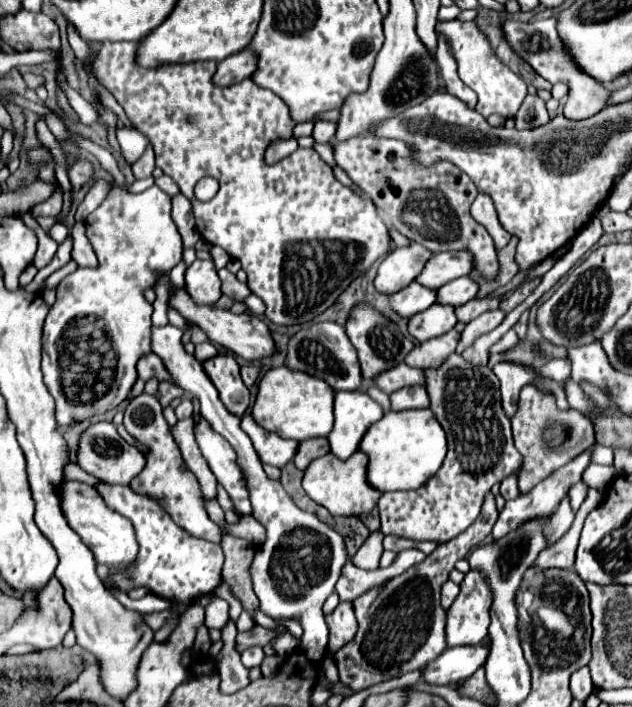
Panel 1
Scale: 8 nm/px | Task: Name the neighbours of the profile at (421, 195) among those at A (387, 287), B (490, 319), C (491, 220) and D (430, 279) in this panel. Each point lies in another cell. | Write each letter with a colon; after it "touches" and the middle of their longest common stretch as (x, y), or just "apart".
A: touches (423, 245)
B: apart
C: touches (481, 223)
D: touches (459, 249)

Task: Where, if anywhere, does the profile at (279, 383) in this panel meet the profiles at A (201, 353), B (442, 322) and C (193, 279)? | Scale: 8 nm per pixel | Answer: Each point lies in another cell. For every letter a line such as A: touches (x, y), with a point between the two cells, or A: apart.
A: apart
B: apart
C: apart

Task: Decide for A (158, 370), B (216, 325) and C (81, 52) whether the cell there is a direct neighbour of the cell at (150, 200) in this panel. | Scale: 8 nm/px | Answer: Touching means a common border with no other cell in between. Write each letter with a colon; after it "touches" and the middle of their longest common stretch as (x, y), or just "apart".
A: touches (137, 361)
B: touches (176, 287)
C: apart

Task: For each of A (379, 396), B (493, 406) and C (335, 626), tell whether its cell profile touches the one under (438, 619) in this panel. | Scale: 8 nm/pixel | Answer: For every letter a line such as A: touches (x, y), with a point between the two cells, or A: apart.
A: apart
B: touches (471, 523)
C: touches (355, 620)

